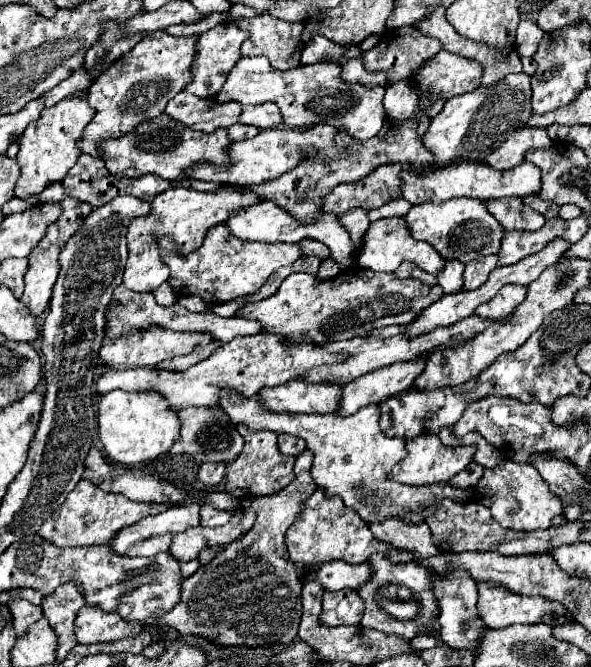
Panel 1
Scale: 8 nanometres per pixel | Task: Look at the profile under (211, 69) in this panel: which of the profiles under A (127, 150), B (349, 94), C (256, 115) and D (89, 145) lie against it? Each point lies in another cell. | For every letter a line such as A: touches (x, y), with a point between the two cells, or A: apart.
A: apart
B: touches (226, 77)
C: apart
D: touches (191, 62)

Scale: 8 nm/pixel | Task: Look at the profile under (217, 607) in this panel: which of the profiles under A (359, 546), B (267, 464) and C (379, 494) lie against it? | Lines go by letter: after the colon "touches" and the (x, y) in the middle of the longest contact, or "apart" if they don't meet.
A: touches (292, 524)
B: touches (279, 490)
C: touches (311, 465)

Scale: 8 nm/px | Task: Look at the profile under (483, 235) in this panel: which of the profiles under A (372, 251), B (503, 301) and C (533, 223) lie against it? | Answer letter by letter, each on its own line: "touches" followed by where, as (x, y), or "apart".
A: touches (422, 240)
B: apart
C: touches (494, 217)

